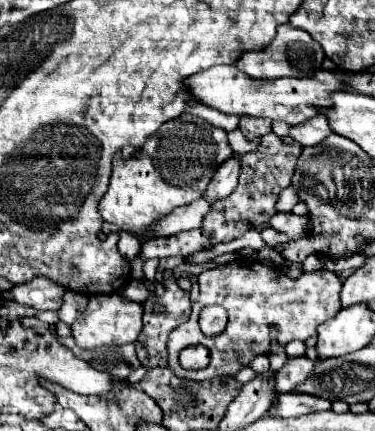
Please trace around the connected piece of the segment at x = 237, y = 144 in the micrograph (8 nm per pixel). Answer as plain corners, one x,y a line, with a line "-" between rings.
239,128
229,132
227,137
233,152
237,154
255,151
257,145
259,145
259,141
261,141
259,137
256,137
252,142
247,141

